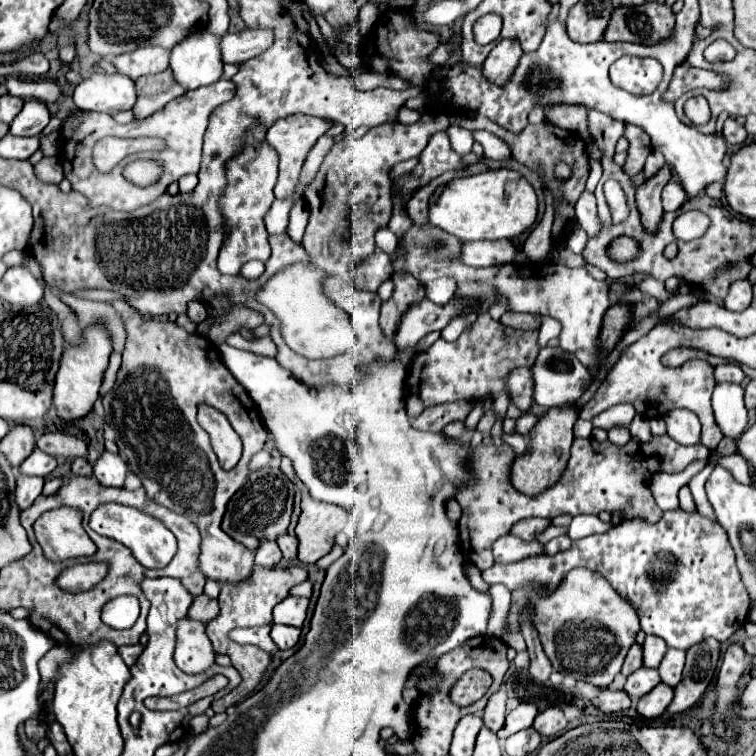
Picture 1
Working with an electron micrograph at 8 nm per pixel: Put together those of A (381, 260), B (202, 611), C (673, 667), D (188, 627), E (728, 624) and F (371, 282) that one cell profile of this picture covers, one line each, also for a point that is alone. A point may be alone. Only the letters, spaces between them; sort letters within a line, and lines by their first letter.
A F
B
C
D
E

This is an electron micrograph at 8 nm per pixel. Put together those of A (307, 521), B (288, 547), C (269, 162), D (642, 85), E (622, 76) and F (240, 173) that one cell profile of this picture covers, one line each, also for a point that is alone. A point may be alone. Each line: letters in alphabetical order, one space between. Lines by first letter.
A
B
C F
D E

